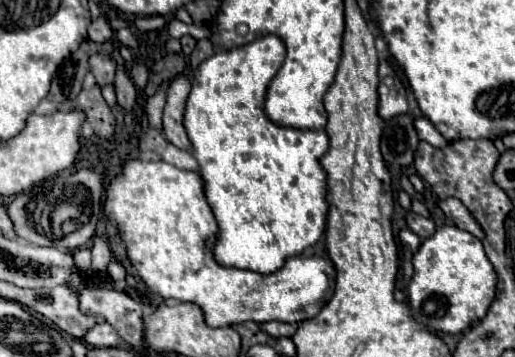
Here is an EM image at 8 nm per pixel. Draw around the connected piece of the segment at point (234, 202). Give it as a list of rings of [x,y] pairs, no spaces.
[[[264,35],[242,47],[214,53],[194,69],[184,127],[192,141],[196,161],[200,163],[208,203],[220,227],[214,257],[226,267],[272,273],[280,269],[288,257],[300,255],[306,247],[314,245],[326,229],[328,185],[326,171],[320,165],[320,157],[330,145],[326,131],[280,127],[264,115],[266,87],[280,69],[284,57],[284,41],[278,35]]]

